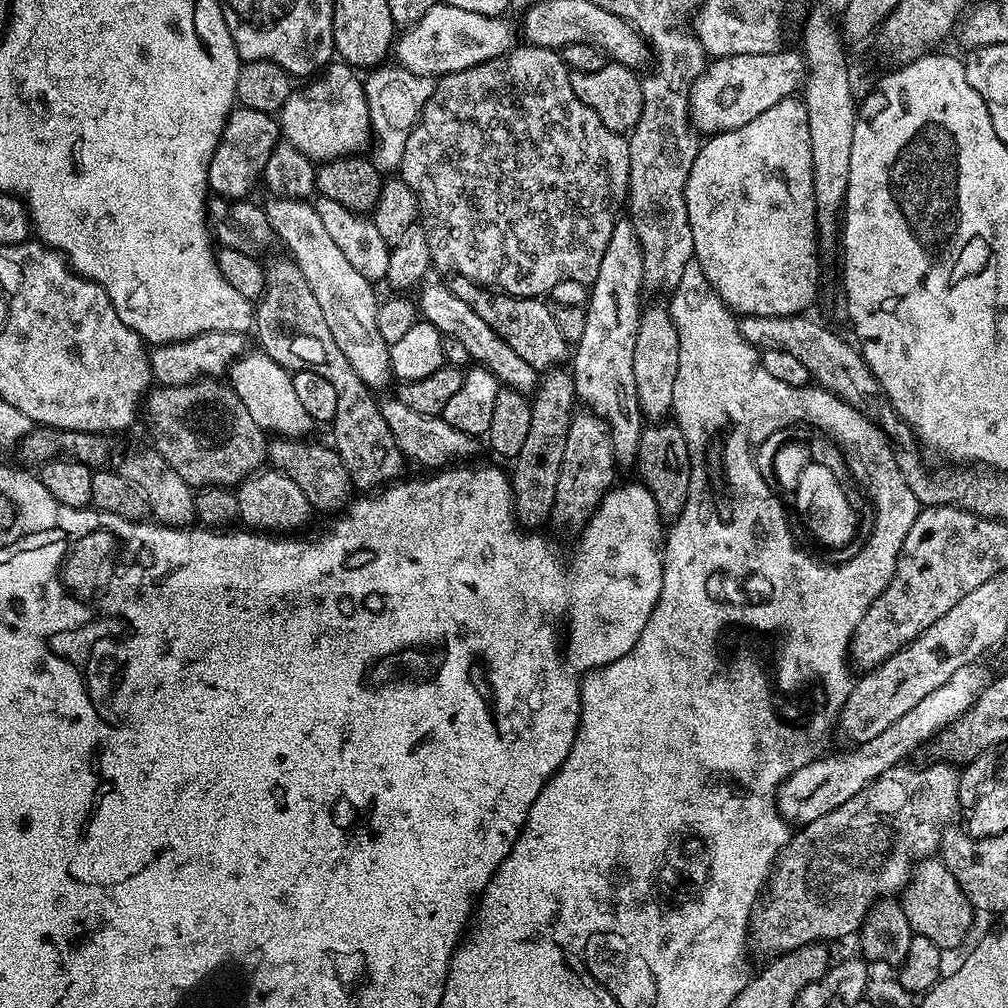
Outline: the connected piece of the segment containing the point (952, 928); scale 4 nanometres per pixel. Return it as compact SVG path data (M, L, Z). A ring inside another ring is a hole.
M943 859L921 860L899 897L899 902L904 908L906 919L910 921L913 933L922 938L930 938L930 942L934 942L942 950L958 947L972 928L972 903L966 898L962 886L958 886L954 874L950 874Z

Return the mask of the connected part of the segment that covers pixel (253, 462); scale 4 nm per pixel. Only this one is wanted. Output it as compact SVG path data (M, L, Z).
M201 378L180 386L153 387L143 397L142 412L142 420L148 423L148 432L152 435L151 447L160 452L170 466L174 466L182 482L189 484L193 490L212 485L236 486L253 472L263 469L268 460L270 440L265 429L254 422L250 410L242 406L242 398L238 398L231 383L223 379Z

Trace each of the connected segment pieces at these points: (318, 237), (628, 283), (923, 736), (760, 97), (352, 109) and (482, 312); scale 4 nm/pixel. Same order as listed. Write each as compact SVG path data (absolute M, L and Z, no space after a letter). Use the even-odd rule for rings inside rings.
M285 196L269 201L263 209L275 239L289 248L291 259L295 260L298 270L302 270L302 278L310 282L310 290L314 290L314 298L318 298L318 306L326 317L326 326L330 326L330 334L334 334L338 350L342 350L350 366L354 366L354 374L358 374L358 378L373 390L393 383L392 350L378 332L380 306L378 295L372 289L375 288L373 281L350 266L350 261L342 255L342 249L330 239L326 226L319 220L315 203L307 199L291 200Z
M617 219L614 230L610 234L610 242L606 246L606 254L602 254L602 266L598 270L598 278L590 285L590 295L586 303L586 330L582 330L582 338L571 353L570 371L576 383L576 395L584 400L589 409L595 410L608 423L608 433L612 438L612 453L617 461L635 461L636 451L640 446L640 435L646 427L646 421L640 414L638 394L634 386L634 338L638 334L638 322L642 311L640 292L644 288L644 255L638 242L638 234L631 219Z
M977 662L962 666L962 670L954 670L954 674L938 690L926 694L914 710L902 714L894 726L886 726L878 738L870 738L864 744L857 744L842 756L828 756L810 761L796 772L784 779L780 791L776 793L776 805L780 815L796 826L814 822L814 818L822 818L822 814L830 814L830 810L838 810L842 802L850 802L858 790L870 786L886 770L897 767L909 759L915 748L939 736L943 728L951 728L966 710L970 710L980 696L980 692L990 683L990 675L983 668L983 663ZM796 823L796 824L795 824Z
M784 51L713 59L692 84L688 99L688 114L697 133L715 134L746 126L746 122L754 122L758 114L766 114L770 106L795 97L806 83L808 66L799 51Z
M333 62L323 69L315 78L309 79L305 88L297 87L290 94L290 98L280 108L278 113L278 121L280 128L280 135L287 143L294 145L298 150L302 150L302 154L306 154L313 162L323 162L325 160L336 160L340 156L347 156L349 154L360 154L365 150L364 147L369 147L370 141L373 139L372 123L370 122L370 114L368 113L368 107L366 106L366 98L364 97L364 85L361 77L356 77L357 73L354 71L352 65L343 62Z
M452 276L447 285L450 291L458 294L458 298L462 298L462 302L466 302L466 306L470 306L470 310L474 310L474 314L478 314L478 318L486 321L490 330L503 338L506 346L512 347L521 358L526 358L530 366L538 370L555 368L563 361L560 359L564 355L564 359L569 355L570 345L558 330L555 311L551 307L548 309L543 299L535 296L509 296L506 292L475 284L465 276Z

